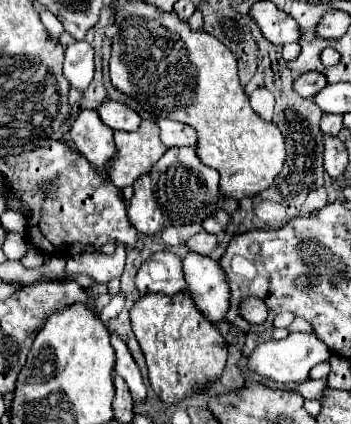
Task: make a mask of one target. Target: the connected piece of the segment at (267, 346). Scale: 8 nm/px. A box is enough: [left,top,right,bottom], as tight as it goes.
[248,332,330,384]

